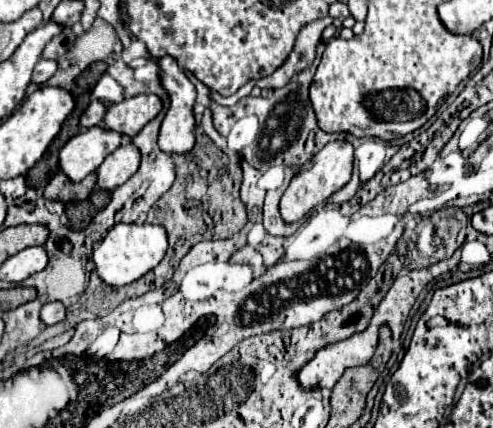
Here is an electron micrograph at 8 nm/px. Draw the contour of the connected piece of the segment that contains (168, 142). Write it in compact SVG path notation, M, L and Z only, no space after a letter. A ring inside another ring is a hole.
M163 56L163 58L153 58L151 60L157 64L159 68L159 80L161 80L161 86L165 88L165 92L169 94L169 110L161 122L161 128L159 128L159 146L163 152L167 154L187 154L193 144L195 144L195 118L193 118L193 104L195 104L195 86L191 84L191 80L185 76L185 72L179 68L175 58L173 56Z

